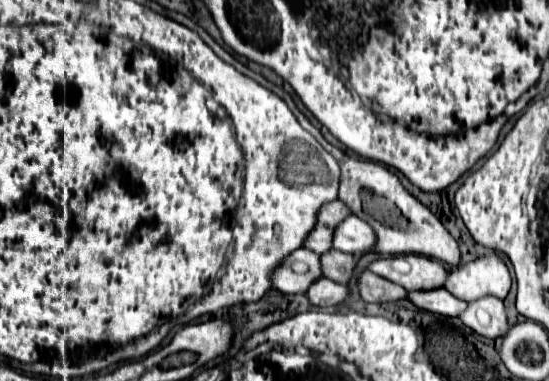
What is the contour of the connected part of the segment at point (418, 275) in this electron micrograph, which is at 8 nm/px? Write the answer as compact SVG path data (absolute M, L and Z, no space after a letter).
M419 254L379 258L369 262L367 268L395 284L401 284L405 290L429 290L439 288L445 282L443 264Z

